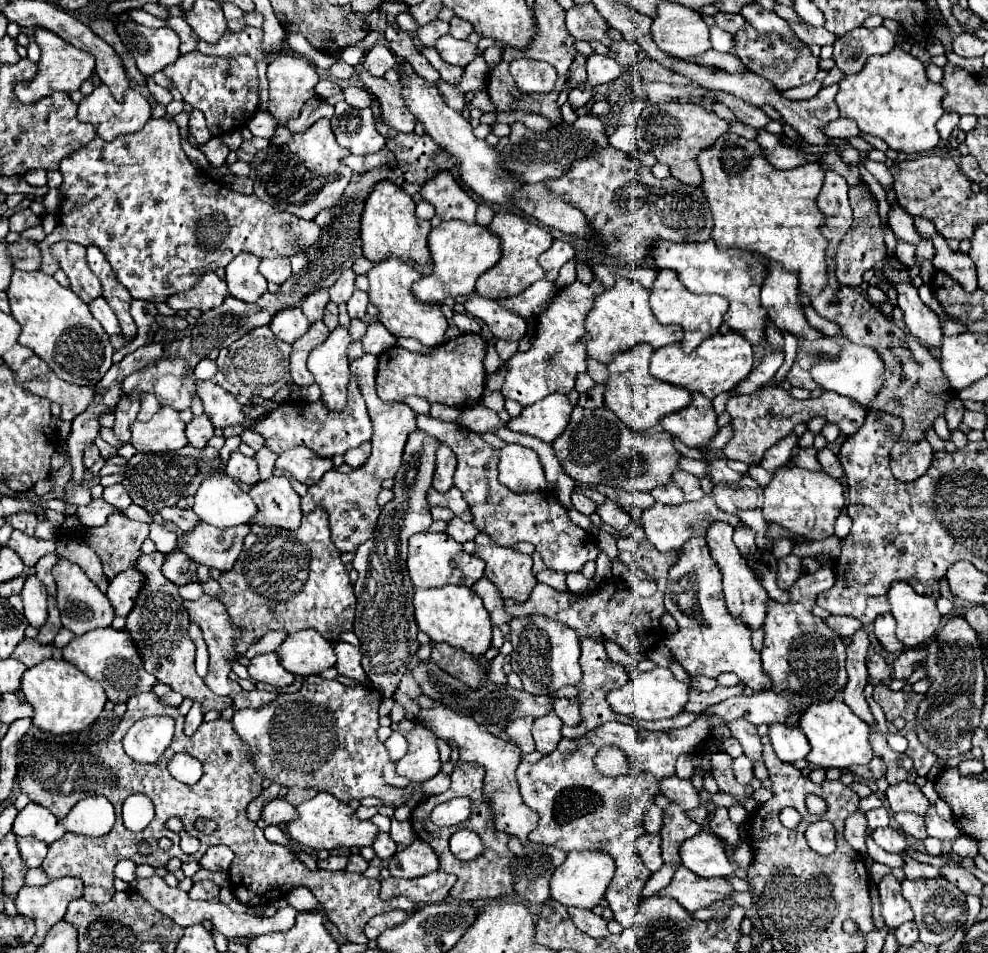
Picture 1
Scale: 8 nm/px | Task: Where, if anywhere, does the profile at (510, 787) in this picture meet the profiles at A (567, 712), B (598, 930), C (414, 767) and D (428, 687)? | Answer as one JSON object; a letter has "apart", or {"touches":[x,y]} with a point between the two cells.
{"A":"apart","B":"apart","C":{"touches":[427,728]},"D":{"touches":[483,728]}}

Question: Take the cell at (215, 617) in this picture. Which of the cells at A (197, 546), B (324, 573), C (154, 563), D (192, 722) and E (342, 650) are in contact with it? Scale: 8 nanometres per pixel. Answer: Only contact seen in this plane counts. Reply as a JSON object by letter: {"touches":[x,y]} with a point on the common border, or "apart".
{"A":"apart","B":{"touches":[232,623]},"C":{"touches":[214,691]},"D":"apart","E":"apart"}

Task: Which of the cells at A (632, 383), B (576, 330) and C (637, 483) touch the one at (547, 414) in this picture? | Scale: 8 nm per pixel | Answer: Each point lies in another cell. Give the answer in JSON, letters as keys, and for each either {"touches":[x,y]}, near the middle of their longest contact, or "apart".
{"A":"apart","B":{"touches":[545,397]},"C":{"touches":[565,427]}}

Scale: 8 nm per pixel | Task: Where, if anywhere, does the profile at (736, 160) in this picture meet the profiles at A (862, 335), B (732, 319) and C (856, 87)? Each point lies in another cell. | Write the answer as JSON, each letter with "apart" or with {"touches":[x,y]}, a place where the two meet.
{"A":{"touches":[823,287]},"B":{"touches":[729,247]},"C":"apart"}

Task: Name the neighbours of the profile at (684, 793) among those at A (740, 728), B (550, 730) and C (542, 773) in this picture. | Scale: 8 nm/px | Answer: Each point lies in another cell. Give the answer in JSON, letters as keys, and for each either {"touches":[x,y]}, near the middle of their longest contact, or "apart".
{"A":"apart","B":"apart","C":{"touches":[663,777]}}

